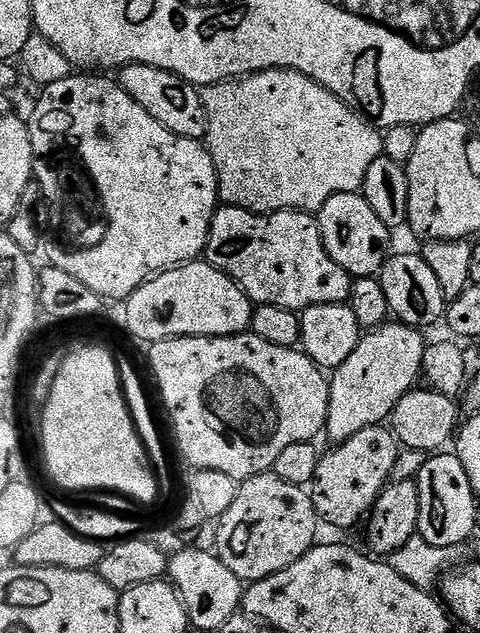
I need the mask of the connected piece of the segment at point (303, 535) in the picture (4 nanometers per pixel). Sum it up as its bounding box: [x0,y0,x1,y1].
[214,471,321,581]

